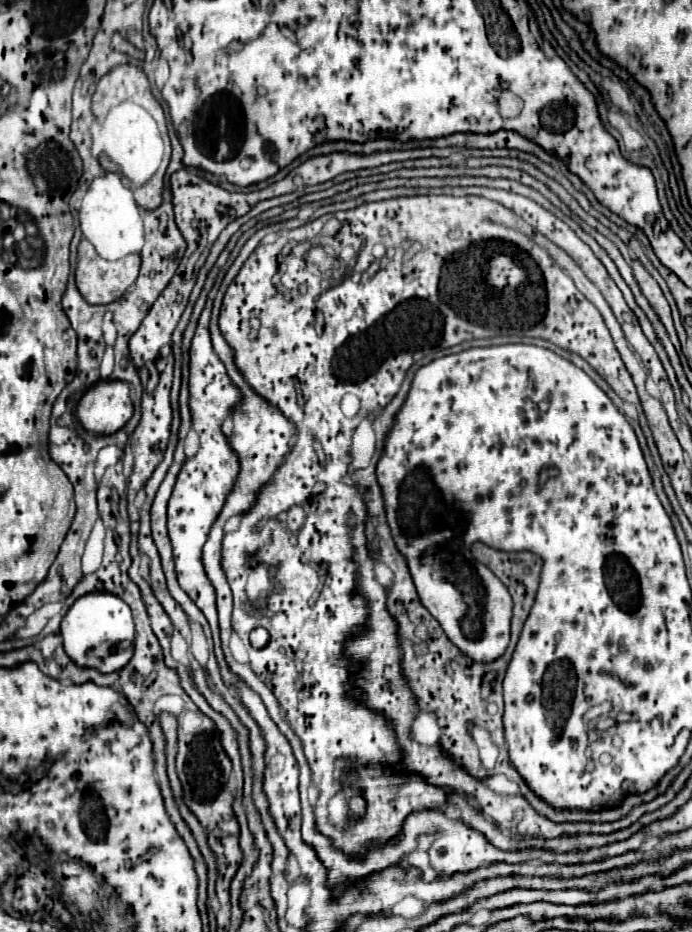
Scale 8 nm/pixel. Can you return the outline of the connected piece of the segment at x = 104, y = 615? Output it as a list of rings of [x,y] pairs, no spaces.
[[[91,592],[73,602],[61,622],[61,636],[67,656],[79,666],[91,666],[101,672],[121,670],[133,656],[135,626],[131,608],[115,594]]]

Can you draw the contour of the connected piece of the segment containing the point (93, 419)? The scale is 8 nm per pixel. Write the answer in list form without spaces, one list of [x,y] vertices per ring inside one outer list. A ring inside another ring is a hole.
[[[99,380],[77,406],[77,418],[85,426],[85,430],[93,430],[95,434],[113,434],[125,426],[125,422],[133,416],[133,402],[129,398],[129,386],[123,380]]]

